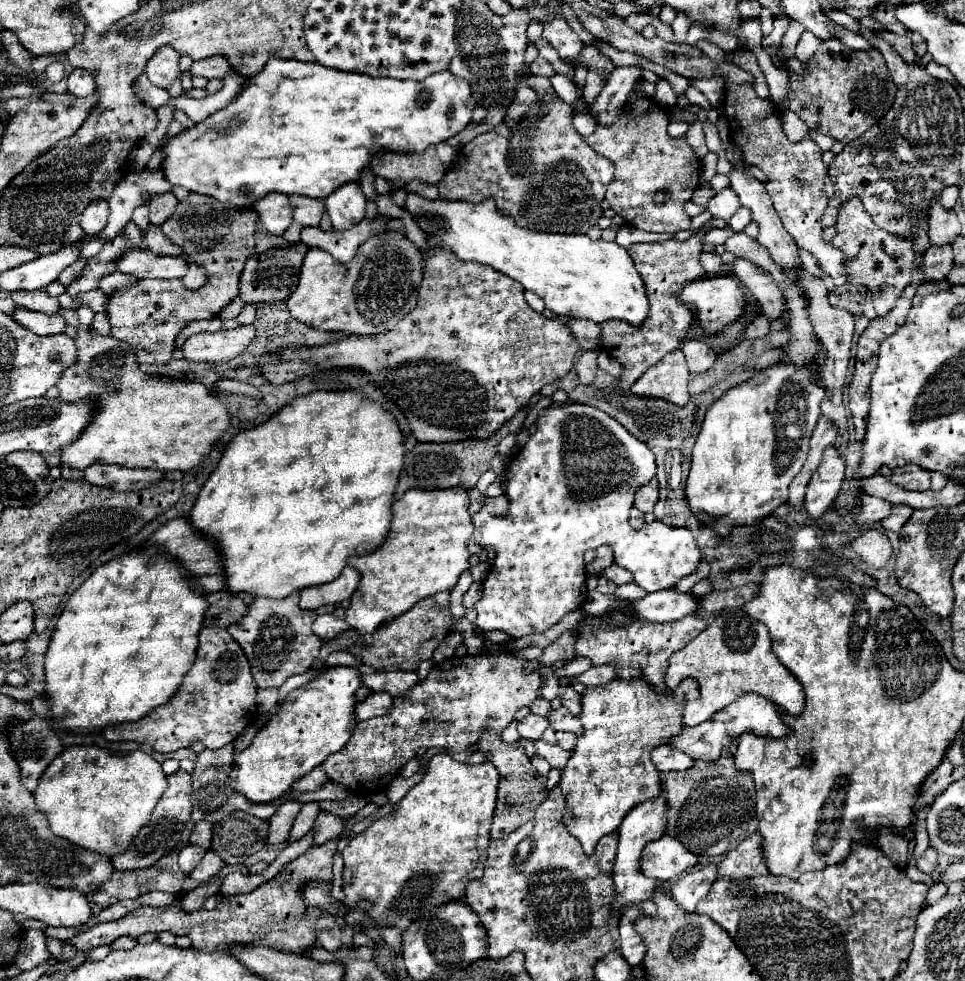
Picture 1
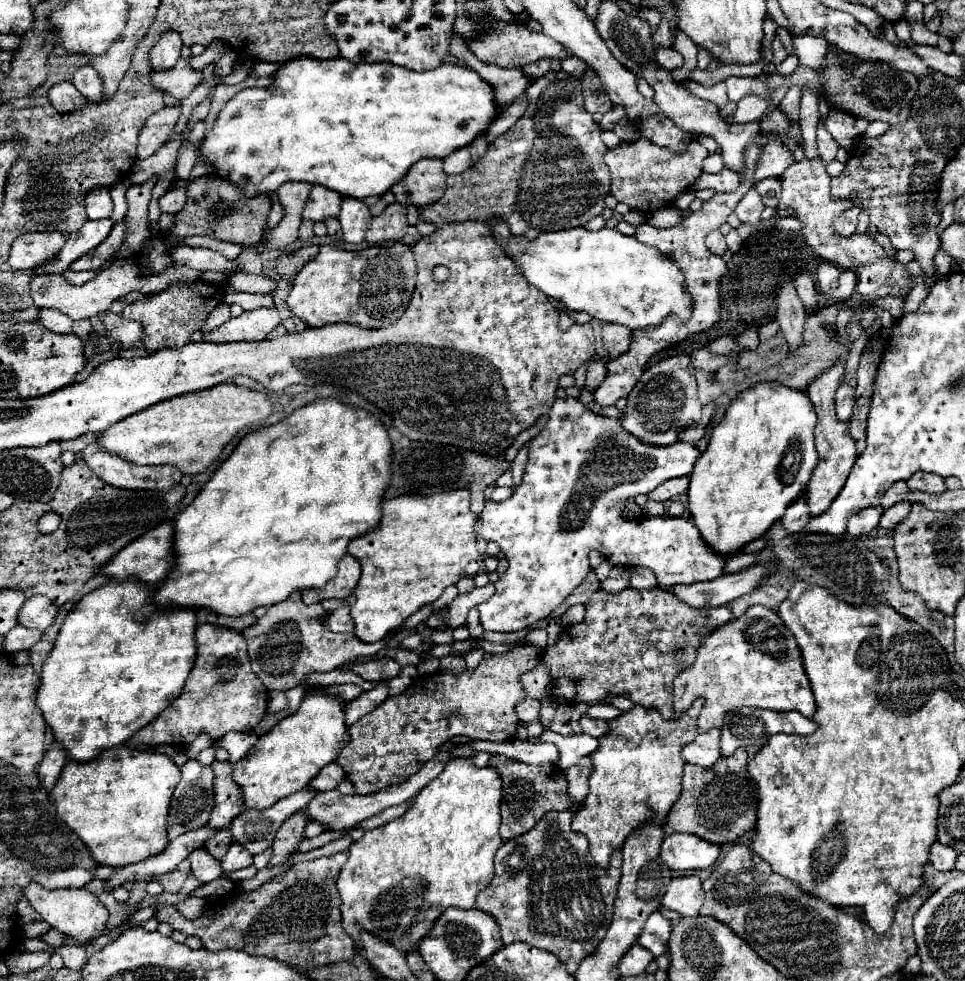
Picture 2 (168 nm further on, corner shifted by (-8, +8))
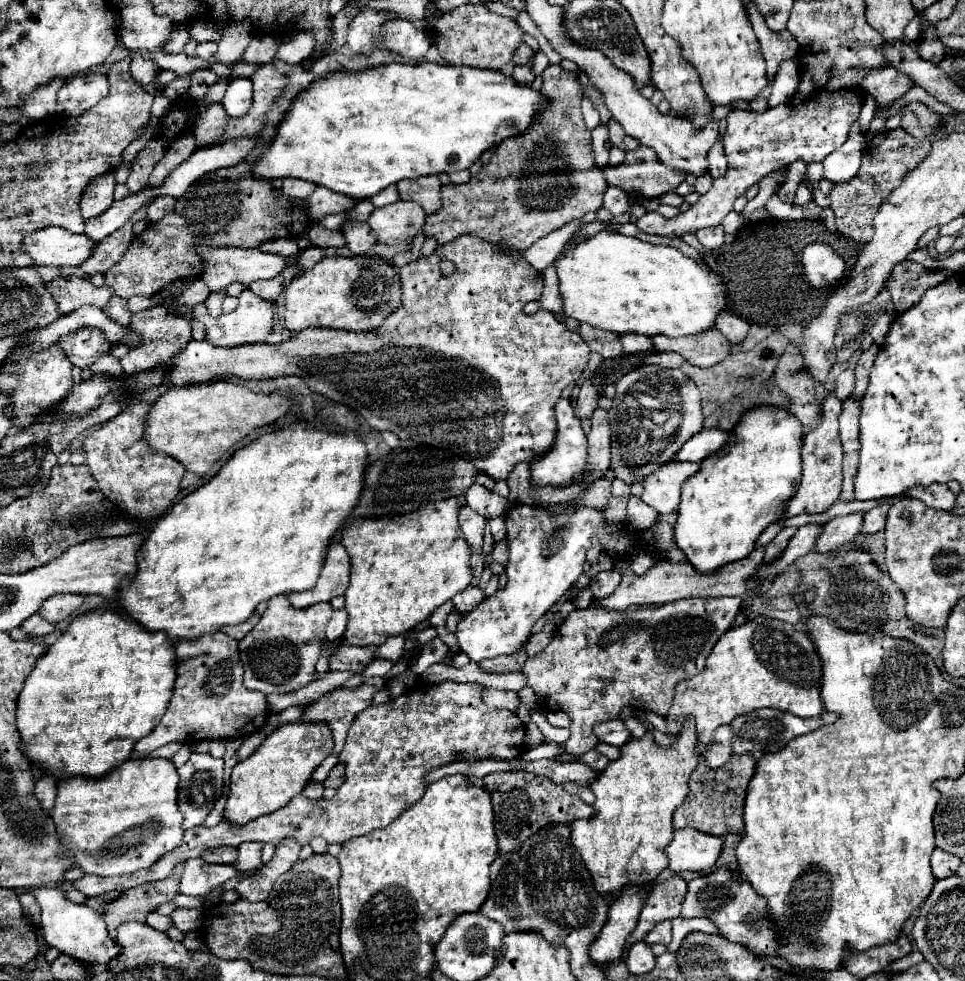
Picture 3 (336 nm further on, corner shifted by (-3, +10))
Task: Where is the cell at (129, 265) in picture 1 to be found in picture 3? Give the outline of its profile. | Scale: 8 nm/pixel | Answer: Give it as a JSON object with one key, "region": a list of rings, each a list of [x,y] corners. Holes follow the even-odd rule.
{"region":[[[199,247],[197,253],[205,259],[205,271],[201,275],[201,281],[205,281],[211,291],[219,291],[233,281],[249,285],[255,279],[273,279],[273,277],[281,275],[281,271],[287,265],[297,265],[297,261],[291,259],[291,257],[281,257],[281,255],[275,255],[275,253],[263,253],[259,249],[235,249],[235,247],[209,249],[209,247]]]}

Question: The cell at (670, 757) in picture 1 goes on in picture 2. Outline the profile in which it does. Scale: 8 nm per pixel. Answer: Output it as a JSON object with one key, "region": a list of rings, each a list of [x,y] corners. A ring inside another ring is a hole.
{"region":[[[720,729],[698,733],[696,739],[682,747],[682,759],[692,765],[712,767],[720,757]]]}

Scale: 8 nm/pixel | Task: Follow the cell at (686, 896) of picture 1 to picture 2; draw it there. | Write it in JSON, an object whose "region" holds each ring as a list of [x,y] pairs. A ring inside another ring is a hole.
{"region":[[[696,875],[674,877],[662,899],[662,907],[674,909],[680,915],[698,915],[702,903],[704,903],[702,879]]]}

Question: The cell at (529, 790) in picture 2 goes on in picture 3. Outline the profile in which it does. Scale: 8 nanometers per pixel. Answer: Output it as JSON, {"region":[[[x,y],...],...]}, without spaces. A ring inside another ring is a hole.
{"region":[[[525,771],[515,773],[491,773],[483,779],[483,787],[491,793],[493,813],[495,813],[495,835],[501,855],[515,853],[523,841],[547,825],[571,825],[577,819],[589,819],[595,809],[583,803],[579,797],[569,795],[561,785],[555,785],[549,779],[537,781],[535,775]]]}

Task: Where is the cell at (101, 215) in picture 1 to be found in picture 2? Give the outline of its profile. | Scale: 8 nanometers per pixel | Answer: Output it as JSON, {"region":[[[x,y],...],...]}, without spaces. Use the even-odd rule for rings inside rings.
{"region":[[[94,187],[86,193],[84,203],[88,219],[108,219],[112,215],[112,197],[108,187]]]}

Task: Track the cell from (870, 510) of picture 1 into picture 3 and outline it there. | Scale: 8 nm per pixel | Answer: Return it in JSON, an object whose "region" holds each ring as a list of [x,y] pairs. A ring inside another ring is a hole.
{"region":[[[861,513],[833,517],[829,523],[825,523],[823,533],[819,535],[819,541],[815,543],[815,551],[827,553],[827,551],[833,551],[833,549],[841,547],[843,543],[851,541],[859,533],[861,523],[863,523]]]}

